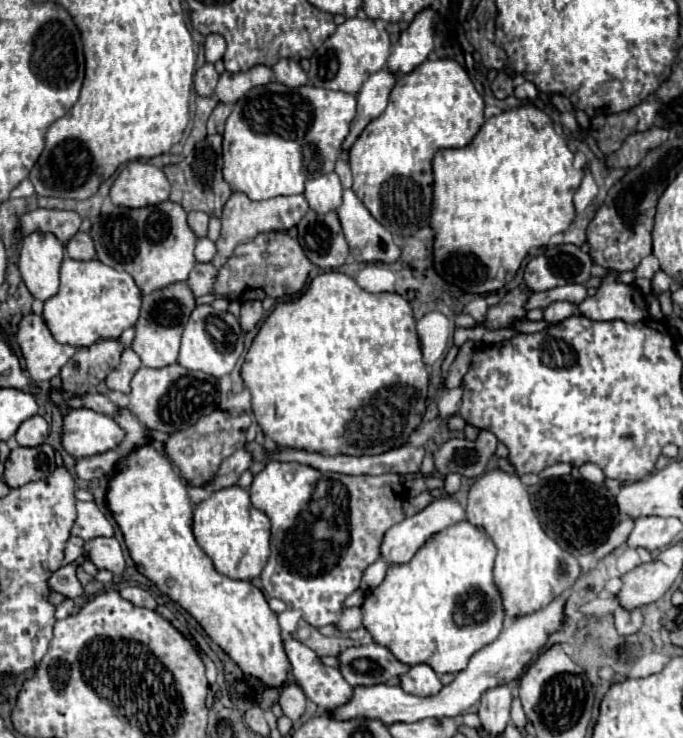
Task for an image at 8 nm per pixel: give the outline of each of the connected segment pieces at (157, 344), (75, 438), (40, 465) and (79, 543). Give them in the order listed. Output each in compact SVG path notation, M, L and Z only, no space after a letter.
M178 281L174 285L168 285L166 289L158 289L148 295L142 295L142 309L140 309L140 319L134 325L136 335L132 341L132 349L142 359L144 367L158 369L158 367L176 363L180 335L182 335L194 307L196 307L196 297L184 281Z
M82 407L70 409L64 417L62 445L72 457L80 459L118 447L124 435L124 429L112 417Z
M48 443L38 447L14 447L6 461L4 481L16 489L30 481L40 481L54 469L54 451Z
M70 537L68 539L68 547L66 547L66 559L64 559L64 563L72 563L80 555L84 555L84 539Z

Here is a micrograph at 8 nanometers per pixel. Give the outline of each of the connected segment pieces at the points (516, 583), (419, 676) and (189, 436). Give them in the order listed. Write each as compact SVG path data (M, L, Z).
M500 469L498 471L488 471L482 477L478 477L474 481L474 485L470 487L470 493L468 493L466 515L468 515L468 521L472 525L484 527L486 533L490 535L490 539L496 545L498 553L496 553L496 563L494 563L494 583L496 583L500 595L502 595L504 613L508 617L530 615L530 613L546 607L550 601L560 597L568 587L572 587L576 583L576 579L580 575L578 561L542 531L540 521L536 519L534 509L530 505L528 491L518 477L514 477L506 471L500 471Z
M412 665L408 673L400 677L400 687L412 695L434 695L442 689L438 675L428 665Z
M216 409L210 415L202 417L196 425L192 425L190 429L178 431L174 435L170 435L170 439L166 441L164 449L166 449L166 457L170 459L170 463L176 467L176 471L180 473L180 477L188 483L188 485L204 485L206 481L212 479L212 475L216 473L216 469L220 467L220 463L230 457L236 449L240 449L246 443L244 431L248 429L248 425L252 423L252 413L244 413L240 417L232 417L230 413Z

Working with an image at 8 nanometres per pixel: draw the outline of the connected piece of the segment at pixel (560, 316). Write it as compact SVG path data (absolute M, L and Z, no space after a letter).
M554 303L544 309L544 321L546 323L560 323L566 317L572 317L578 313L578 307L574 303Z

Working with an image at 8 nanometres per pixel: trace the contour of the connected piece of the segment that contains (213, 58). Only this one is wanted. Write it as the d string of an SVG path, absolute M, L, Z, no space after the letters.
M218 33L206 35L204 51L206 51L206 61L208 63L216 63L218 59L222 59L222 55L226 53L226 41L224 41L224 37L218 35Z

